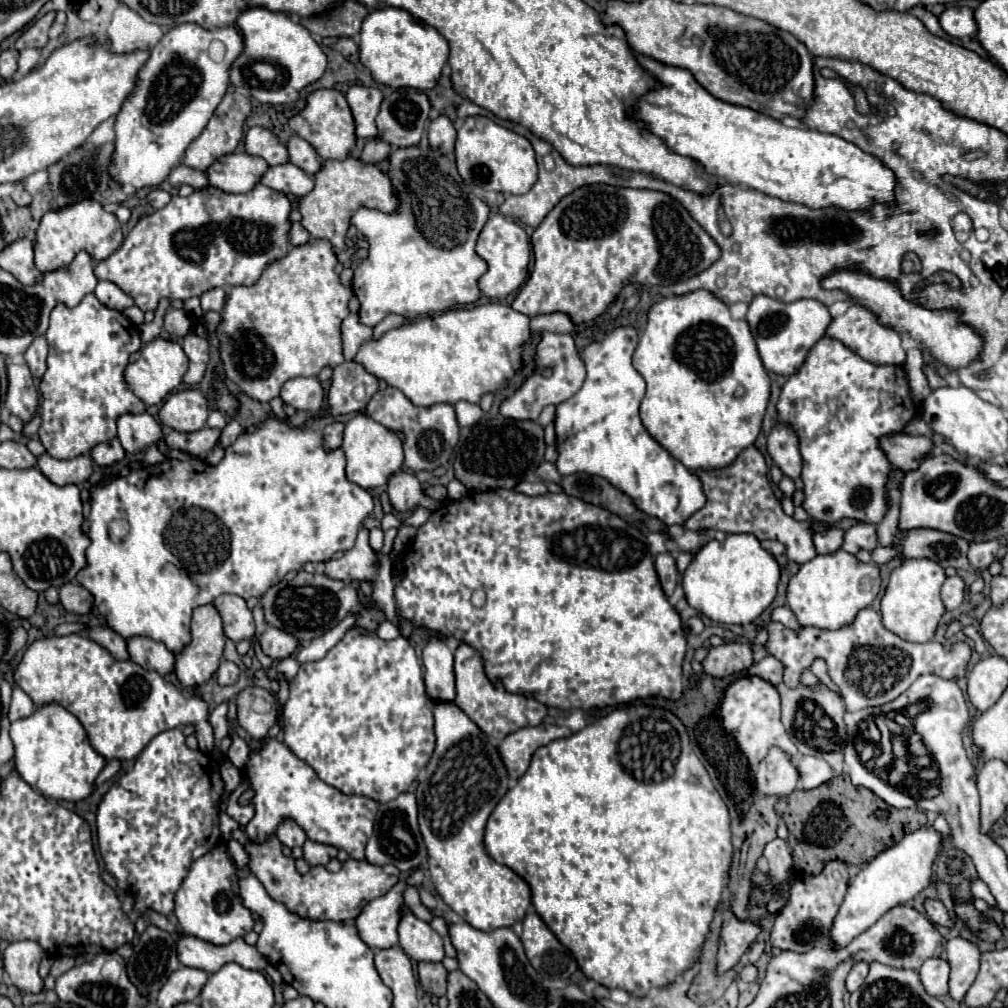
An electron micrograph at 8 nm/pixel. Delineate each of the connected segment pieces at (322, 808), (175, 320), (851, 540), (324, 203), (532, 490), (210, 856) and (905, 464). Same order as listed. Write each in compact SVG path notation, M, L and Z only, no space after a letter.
M250 739L248 743L252 755L246 765L246 775L252 783L252 789L256 791L252 801L256 815L246 825L246 833L254 841L266 841L276 831L280 821L294 819L304 829L308 839L344 849L356 861L364 859L366 841L374 829L374 815L378 809L376 801L368 801L366 797L344 797L344 793L338 789L324 785L324 781L320 781L316 773L304 765L304 761L300 761L286 745L280 745L276 739L268 739L262 751L256 751L260 741Z
M170 309L164 317L164 329L170 333L172 339L180 341L192 331L192 319L186 315L184 309Z
M856 523L846 531L844 545L842 549L848 553L858 553L860 549L874 551L878 547L878 535L876 535L876 525L868 523Z
M352 155L344 161L324 161L322 171L314 175L316 187L306 197L298 197L298 209L302 213L302 225L316 239L328 239L338 251L346 251L346 231L350 229L350 219L360 207L376 209L382 213L394 213L398 209L398 199L390 183L388 173L380 171L376 165L364 165Z
M524 481L524 483L520 483L520 485L516 487L516 491L524 493L524 495L546 495L546 493L548 493L544 481L538 481L538 483L528 483L528 481Z
M224 843L218 845L212 853L206 853L204 857L194 861L182 887L176 893L174 913L186 935L198 937L212 945L226 945L232 939L244 937L248 931L252 931L252 911L242 903L242 897L238 893L238 875L228 859Z
M896 433L882 439L882 449L888 453L888 459L894 467L908 473L912 469L918 469L920 461L926 459L926 455L934 449L934 443L930 437L924 435L906 435Z

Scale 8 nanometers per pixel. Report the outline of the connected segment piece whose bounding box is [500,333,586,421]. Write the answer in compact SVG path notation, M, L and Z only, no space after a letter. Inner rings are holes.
M542 333L542 341L538 345L538 351L536 351L536 357L538 357L538 371L534 371L522 389L518 389L512 397L508 397L502 405L500 405L500 413L504 417L512 417L512 419L518 419L518 421L536 421L542 413L542 409L546 405L558 405L560 401L566 401L568 397L572 397L580 385L584 383L584 377L586 377L586 369L580 361L580 355L578 355L578 347L574 343L574 339L570 335L556 335L556 333ZM544 367L552 367L552 375L550 377L542 377L540 375L540 369Z

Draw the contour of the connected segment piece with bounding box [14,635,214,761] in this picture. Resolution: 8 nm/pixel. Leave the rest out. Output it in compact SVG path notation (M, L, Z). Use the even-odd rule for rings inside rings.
M86 635L42 637L22 655L14 671L16 685L36 707L58 703L78 717L92 747L104 759L134 759L156 733L192 725L200 751L214 749L214 731L208 721L208 703L198 695L184 695L158 673L142 669L132 661L116 661L102 645Z

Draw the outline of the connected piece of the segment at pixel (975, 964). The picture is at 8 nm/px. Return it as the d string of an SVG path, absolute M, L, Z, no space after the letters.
M950 939L946 943L946 953L950 963L948 995L954 1001L962 1001L980 969L980 951L972 941Z

